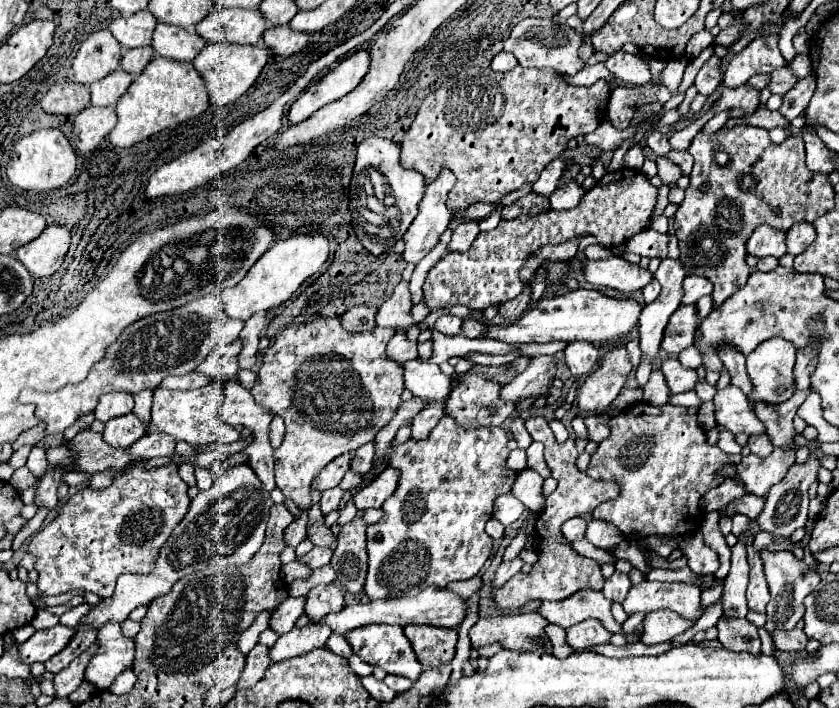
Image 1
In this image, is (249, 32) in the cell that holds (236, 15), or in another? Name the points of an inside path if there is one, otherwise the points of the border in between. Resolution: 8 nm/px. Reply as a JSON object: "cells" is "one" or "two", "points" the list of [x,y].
{"cells":"one","points":[[239,25]]}

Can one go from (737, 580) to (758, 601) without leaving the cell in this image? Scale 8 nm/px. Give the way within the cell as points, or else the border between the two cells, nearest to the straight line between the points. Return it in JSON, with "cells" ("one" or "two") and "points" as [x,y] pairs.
{"cells":"two","points":[[745,538],[747,560],[749,565],[749,585],[746,591],[746,599],[748,607],[750,609]]}

